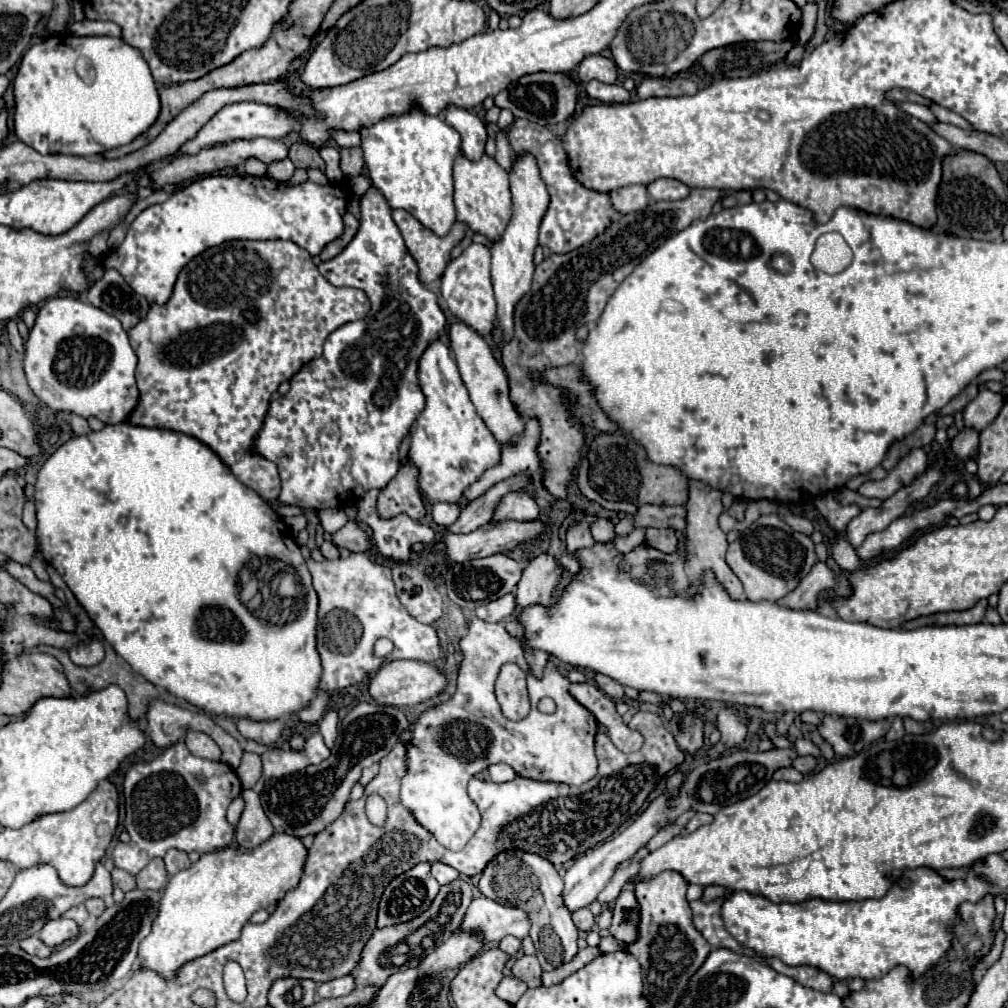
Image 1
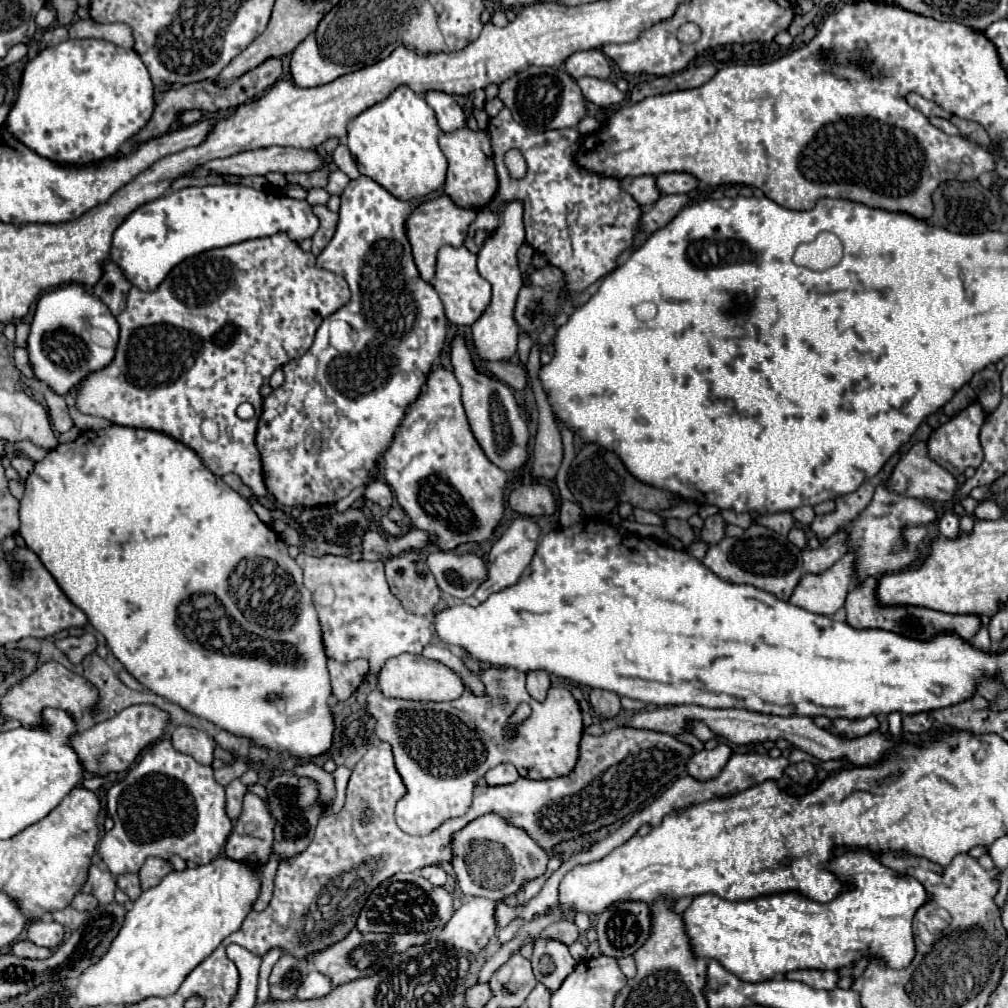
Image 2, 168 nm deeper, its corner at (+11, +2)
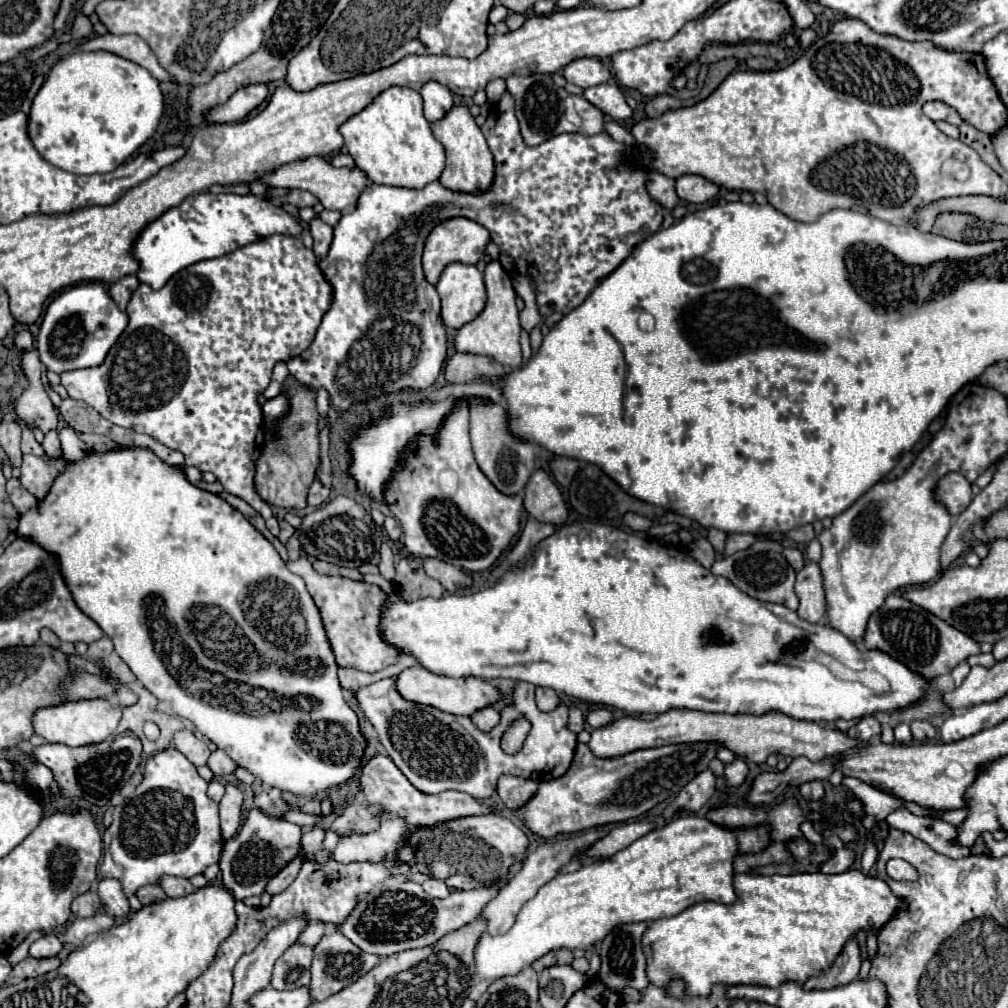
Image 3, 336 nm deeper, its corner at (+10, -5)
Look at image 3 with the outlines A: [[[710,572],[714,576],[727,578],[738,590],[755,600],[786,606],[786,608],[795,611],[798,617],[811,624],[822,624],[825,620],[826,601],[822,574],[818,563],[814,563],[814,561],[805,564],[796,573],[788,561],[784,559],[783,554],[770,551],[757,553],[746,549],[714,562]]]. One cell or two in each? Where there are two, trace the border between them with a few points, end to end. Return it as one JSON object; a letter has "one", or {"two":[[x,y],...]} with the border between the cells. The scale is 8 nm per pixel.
{"A":{"two":[[796,573],[794,577],[794,595],[797,598],[798,604],[795,610]]}}

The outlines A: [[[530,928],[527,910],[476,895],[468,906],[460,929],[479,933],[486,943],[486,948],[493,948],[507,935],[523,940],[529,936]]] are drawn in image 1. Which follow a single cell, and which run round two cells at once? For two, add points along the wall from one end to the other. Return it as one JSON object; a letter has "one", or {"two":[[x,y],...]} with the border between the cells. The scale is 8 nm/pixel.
{"A":"one"}

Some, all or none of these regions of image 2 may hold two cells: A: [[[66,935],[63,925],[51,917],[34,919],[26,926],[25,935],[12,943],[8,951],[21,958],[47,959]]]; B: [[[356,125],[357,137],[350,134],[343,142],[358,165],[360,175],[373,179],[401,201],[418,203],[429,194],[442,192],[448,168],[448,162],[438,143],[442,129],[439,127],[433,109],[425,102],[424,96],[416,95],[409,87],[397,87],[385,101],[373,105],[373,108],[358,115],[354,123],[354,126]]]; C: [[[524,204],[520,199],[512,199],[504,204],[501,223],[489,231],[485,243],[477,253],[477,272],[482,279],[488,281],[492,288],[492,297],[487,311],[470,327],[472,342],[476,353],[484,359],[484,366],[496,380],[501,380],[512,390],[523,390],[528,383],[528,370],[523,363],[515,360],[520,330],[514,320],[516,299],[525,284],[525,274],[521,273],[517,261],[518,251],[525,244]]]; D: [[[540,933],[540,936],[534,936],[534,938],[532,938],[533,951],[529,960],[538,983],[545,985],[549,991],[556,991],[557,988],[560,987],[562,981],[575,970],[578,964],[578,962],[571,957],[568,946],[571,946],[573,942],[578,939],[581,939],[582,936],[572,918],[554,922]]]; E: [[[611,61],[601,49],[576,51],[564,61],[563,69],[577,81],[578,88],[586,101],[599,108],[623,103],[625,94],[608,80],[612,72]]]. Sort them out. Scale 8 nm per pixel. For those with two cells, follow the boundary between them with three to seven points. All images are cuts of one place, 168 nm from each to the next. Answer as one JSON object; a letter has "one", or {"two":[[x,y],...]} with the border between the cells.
{"A":{"two":[[24,935],[35,944],[52,949]]},"B":"one","C":{"two":[[512,360],[498,360],[485,361]]},"D":{"two":[[540,936],[556,938],[567,946]]},"E":{"two":[[575,79],[587,75],[607,80]]}}

